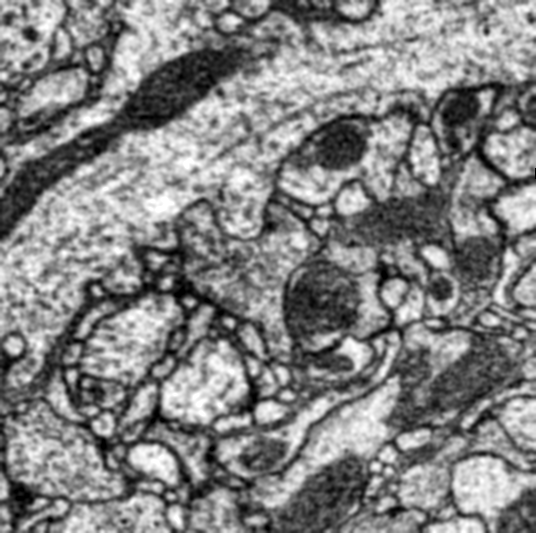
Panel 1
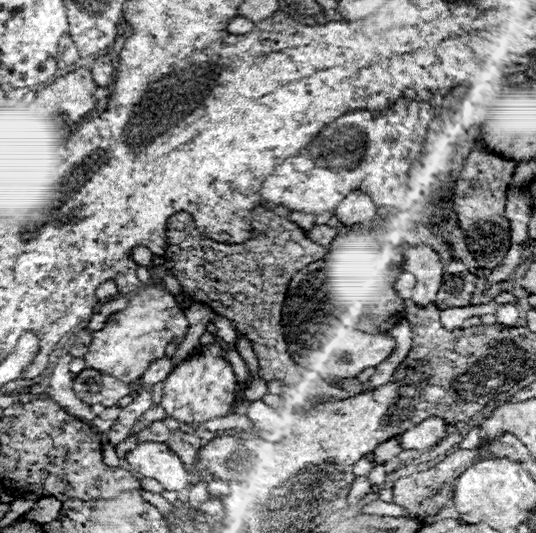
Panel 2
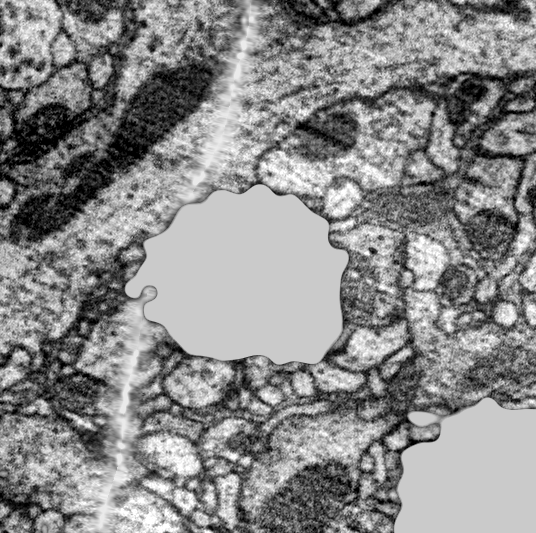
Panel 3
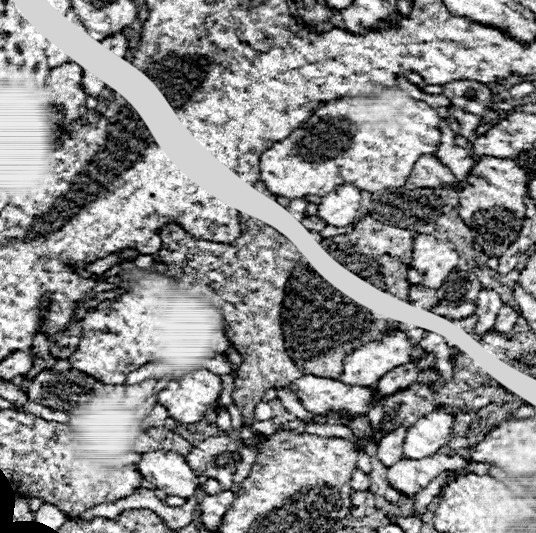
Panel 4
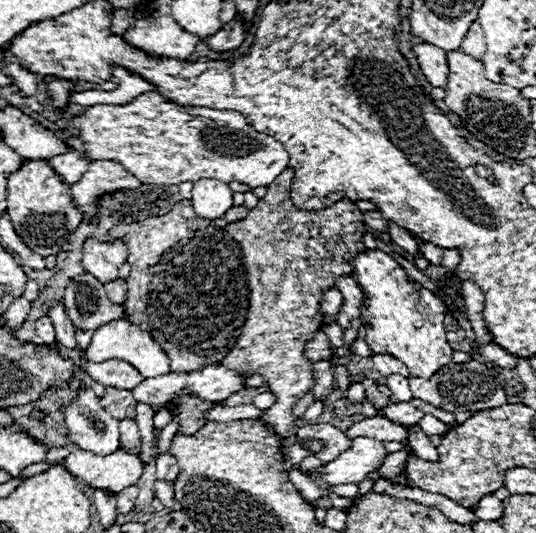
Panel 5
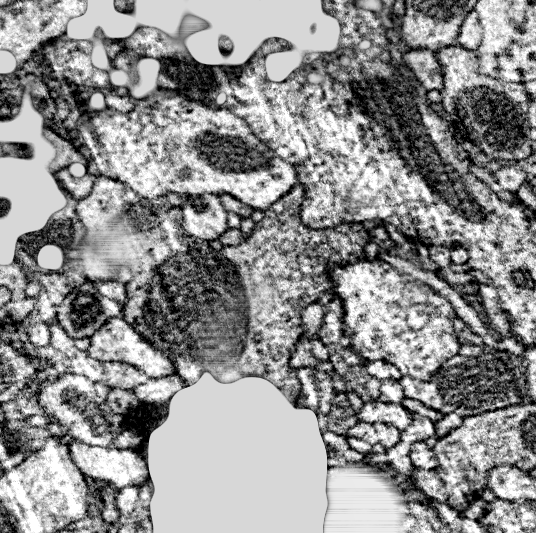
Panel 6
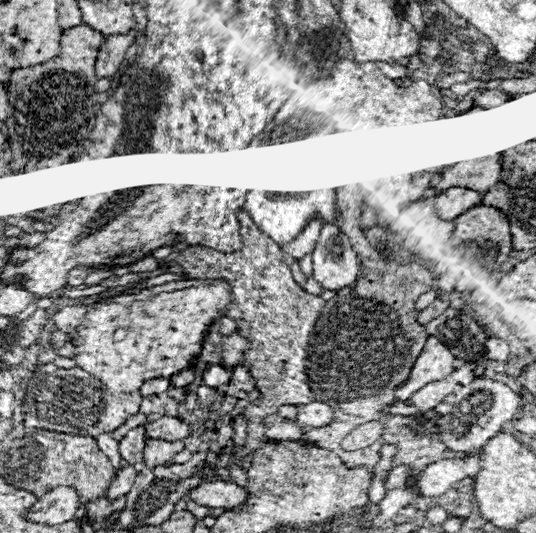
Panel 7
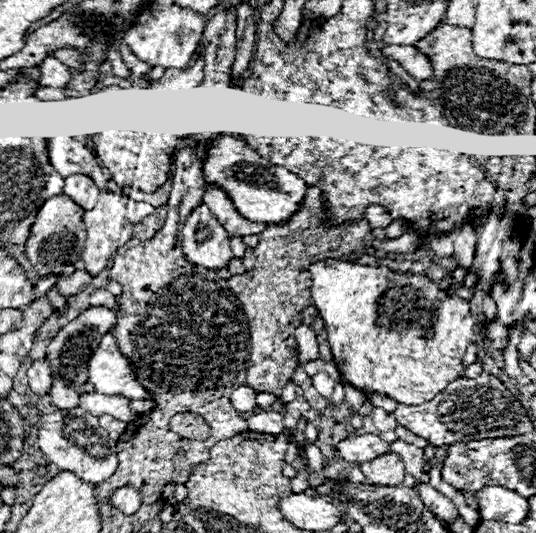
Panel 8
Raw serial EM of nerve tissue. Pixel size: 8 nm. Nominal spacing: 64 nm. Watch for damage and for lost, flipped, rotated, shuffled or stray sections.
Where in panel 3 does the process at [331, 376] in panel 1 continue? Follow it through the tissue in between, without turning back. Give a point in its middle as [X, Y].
[367, 347]

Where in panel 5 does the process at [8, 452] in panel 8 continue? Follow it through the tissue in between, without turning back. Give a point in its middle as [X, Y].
[8, 373]

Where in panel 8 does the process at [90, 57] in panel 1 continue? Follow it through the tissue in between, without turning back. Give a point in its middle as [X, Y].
[418, 67]

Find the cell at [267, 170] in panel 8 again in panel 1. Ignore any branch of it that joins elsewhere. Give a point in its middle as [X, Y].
[350, 150]

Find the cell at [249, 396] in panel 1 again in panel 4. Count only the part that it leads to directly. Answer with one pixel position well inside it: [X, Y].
[191, 399]

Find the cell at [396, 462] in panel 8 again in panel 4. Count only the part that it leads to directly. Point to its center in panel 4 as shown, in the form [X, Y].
[149, 439]

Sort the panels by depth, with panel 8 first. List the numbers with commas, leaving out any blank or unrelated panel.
8, 7, 6, 5, 4, 3, 2, 1

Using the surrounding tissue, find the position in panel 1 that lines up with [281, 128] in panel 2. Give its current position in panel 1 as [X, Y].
[280, 127]

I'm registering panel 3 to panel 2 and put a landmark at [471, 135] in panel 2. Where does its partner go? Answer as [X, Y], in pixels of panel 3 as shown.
[481, 134]

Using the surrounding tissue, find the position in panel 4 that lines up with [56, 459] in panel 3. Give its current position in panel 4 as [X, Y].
[54, 457]

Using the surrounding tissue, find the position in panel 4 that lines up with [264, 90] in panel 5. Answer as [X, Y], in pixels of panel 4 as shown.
[281, 84]

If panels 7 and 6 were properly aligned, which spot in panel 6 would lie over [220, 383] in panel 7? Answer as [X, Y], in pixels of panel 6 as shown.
[321, 363]

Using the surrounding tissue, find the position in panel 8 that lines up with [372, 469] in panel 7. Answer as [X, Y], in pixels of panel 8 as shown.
[182, 464]

